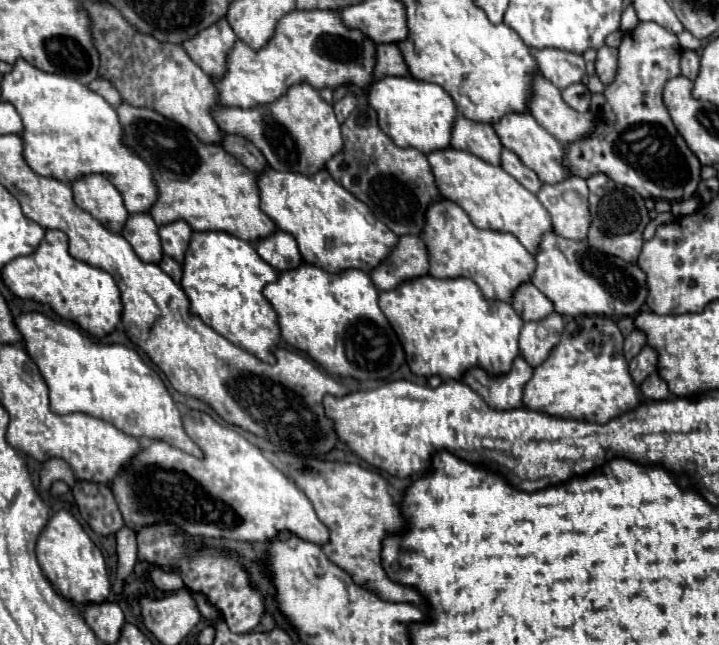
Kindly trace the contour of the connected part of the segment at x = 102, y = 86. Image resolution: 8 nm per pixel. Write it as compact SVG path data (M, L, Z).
M94 79L90 85L90 91L94 91L94 93L98 93L98 95L102 95L112 107L116 107L116 105L120 105L122 103L122 97L118 95L118 91L106 81L106 79Z

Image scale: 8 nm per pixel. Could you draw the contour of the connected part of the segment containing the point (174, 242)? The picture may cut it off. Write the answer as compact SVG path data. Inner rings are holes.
M174 221L174 223L162 225L158 229L158 235L160 235L160 241L162 241L162 251L168 257L182 263L188 241L190 241L190 235L192 235L190 225L186 221Z

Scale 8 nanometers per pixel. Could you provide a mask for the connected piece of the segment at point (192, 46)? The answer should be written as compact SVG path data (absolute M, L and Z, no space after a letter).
M222 17L218 23L206 27L206 31L198 31L194 39L186 39L182 47L204 73L216 77L226 71L226 53L234 41L236 35L226 23L226 17Z

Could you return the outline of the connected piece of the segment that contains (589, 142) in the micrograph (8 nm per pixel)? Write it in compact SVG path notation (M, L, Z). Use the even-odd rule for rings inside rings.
M638 23L636 29L624 33L618 47L618 73L608 85L608 93L612 93L612 115L604 109L598 117L598 133L594 129L588 137L576 139L566 147L562 165L570 175L586 179L604 173L614 183L632 187L644 199L680 201L696 193L700 183L700 161L688 145L684 145L682 135L672 125L662 103L664 83L680 75L680 53L678 37L658 23ZM638 145L644 145L642 153L636 153L640 151L636 149Z

